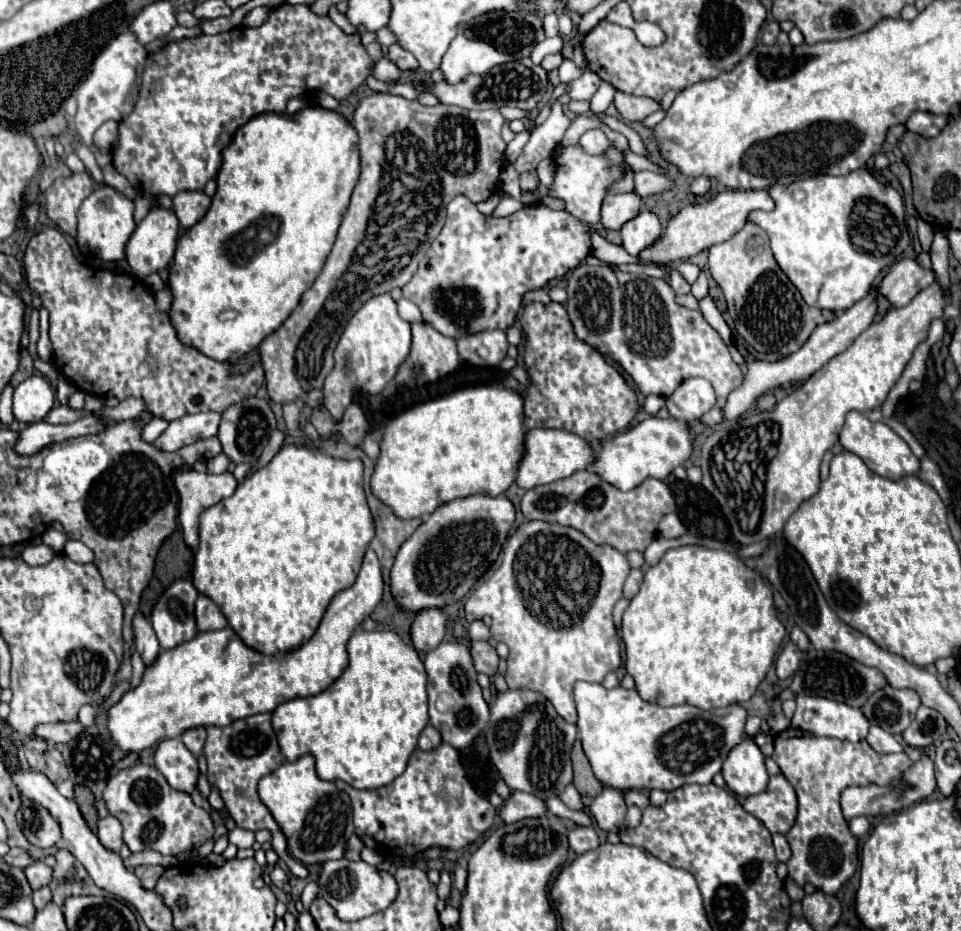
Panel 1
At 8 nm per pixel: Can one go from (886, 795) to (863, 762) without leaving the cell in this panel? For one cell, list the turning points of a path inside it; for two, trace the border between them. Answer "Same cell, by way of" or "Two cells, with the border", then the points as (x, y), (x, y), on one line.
Two cells, with the border (848, 788), (873, 783), (891, 785), (897, 779), (900, 779), (901, 773), (904, 772)

